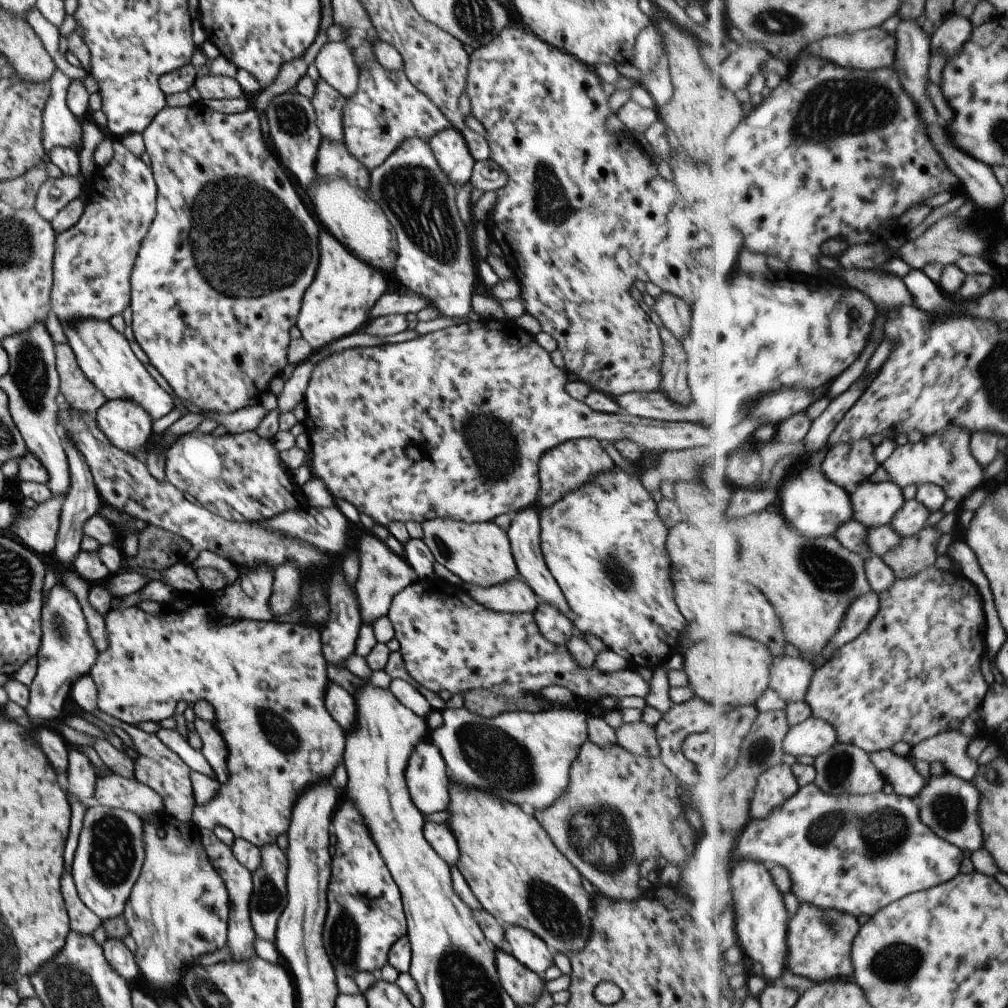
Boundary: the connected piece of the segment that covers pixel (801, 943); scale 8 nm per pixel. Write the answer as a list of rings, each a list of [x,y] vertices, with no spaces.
[[[801,903],[789,924],[787,966],[794,974],[806,976],[814,983],[836,979],[854,980],[856,964],[853,950],[855,938],[862,927],[855,914],[840,909],[820,908],[812,903]]]

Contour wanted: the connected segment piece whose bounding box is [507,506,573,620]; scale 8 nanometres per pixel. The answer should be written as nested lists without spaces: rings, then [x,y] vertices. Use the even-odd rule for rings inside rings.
[[[532,506],[520,509],[512,515],[511,525],[507,531],[507,535],[514,558],[516,559],[519,576],[526,581],[526,584],[537,594],[540,602],[558,607],[563,612],[563,615],[569,616],[572,620],[573,612],[569,610],[564,593],[554,576],[552,576],[550,570],[548,570],[544,555],[542,554],[539,513],[537,506]]]

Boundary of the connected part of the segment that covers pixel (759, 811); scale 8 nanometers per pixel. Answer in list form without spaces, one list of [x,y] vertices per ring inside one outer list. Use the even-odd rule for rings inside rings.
[[[782,763],[768,769],[760,778],[756,788],[751,812],[756,819],[768,818],[768,815],[781,807],[788,799],[798,794],[802,788],[795,769]]]

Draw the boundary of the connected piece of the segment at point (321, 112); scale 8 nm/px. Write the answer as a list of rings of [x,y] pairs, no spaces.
[[[322,77],[317,80],[311,103],[315,108],[316,122],[322,138],[343,143],[343,108],[345,102],[346,98]]]

